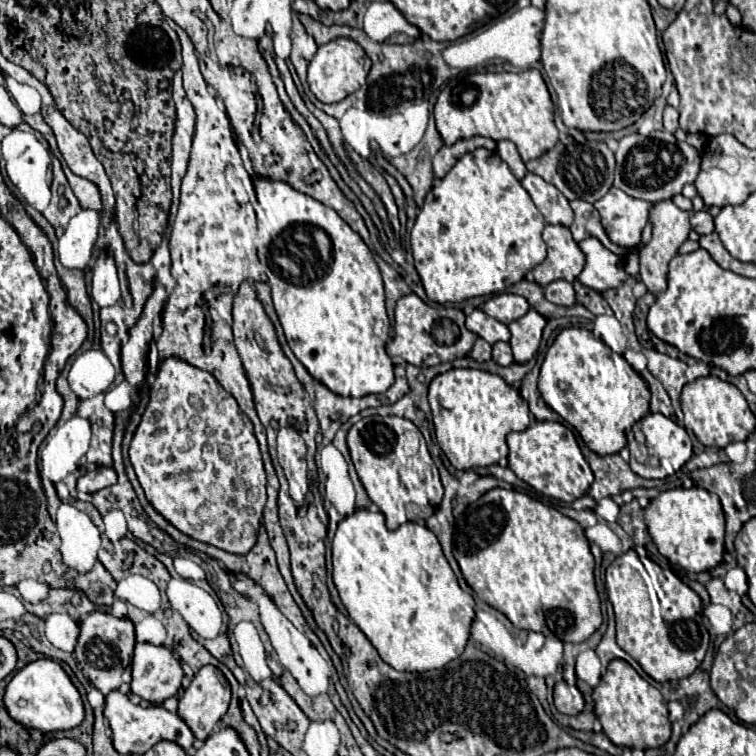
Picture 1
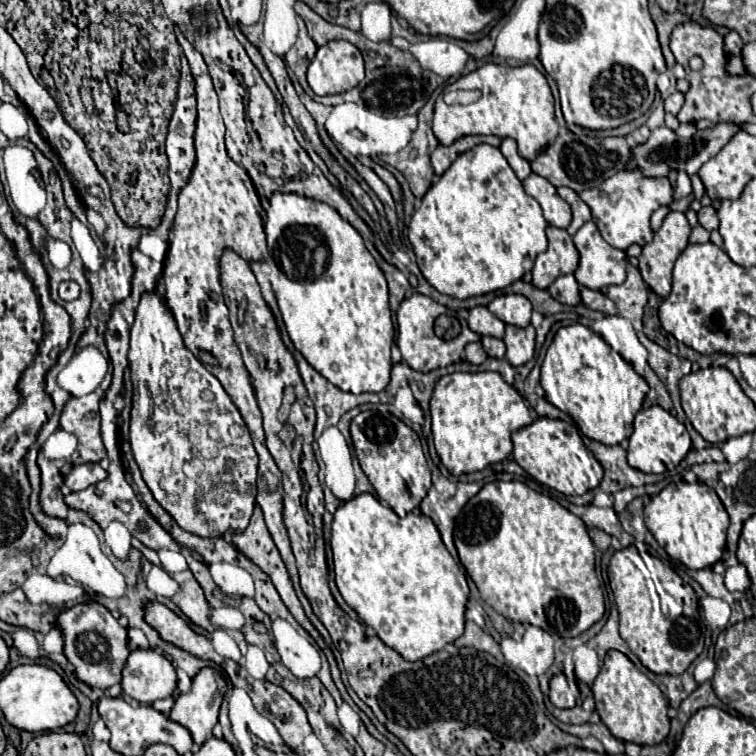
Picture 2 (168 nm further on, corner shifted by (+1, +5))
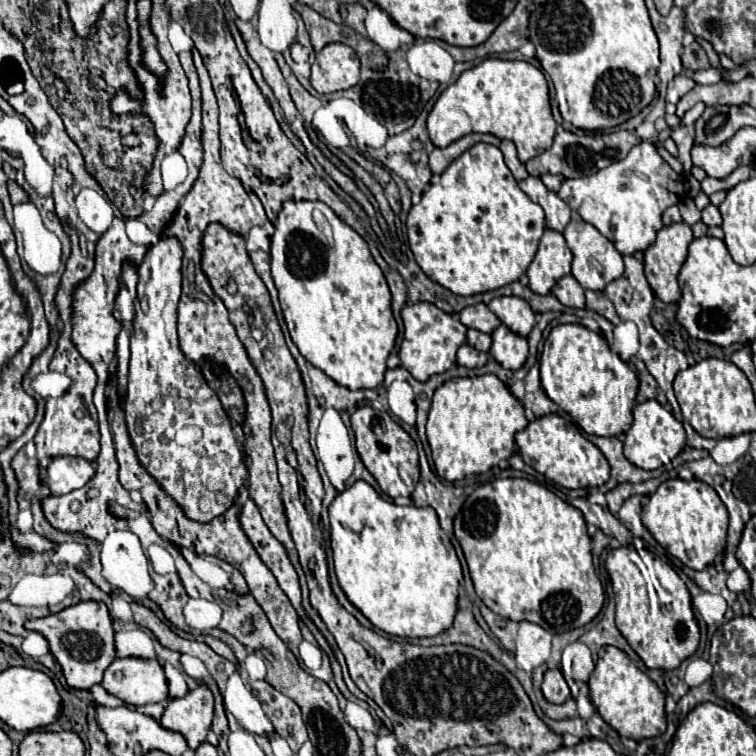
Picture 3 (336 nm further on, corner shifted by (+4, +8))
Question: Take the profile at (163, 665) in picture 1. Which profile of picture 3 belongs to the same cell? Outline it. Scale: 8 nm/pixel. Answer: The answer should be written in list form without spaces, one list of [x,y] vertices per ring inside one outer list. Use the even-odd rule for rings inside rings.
[[[117,658],[105,670],[101,686],[131,706],[163,702],[169,698],[163,666],[151,658]]]

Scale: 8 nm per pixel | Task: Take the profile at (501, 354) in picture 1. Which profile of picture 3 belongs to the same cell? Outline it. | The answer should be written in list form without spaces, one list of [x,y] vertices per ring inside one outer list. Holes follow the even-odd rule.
[[[469,330],[467,332],[467,338],[469,338],[469,344],[475,346],[477,350],[489,352],[489,348],[491,348],[491,336],[489,334],[479,332],[479,330]]]

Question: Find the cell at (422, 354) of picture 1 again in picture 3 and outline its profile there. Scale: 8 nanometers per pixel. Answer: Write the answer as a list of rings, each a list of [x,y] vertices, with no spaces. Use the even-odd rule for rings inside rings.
[[[417,302],[417,304],[403,306],[401,318],[403,318],[405,334],[399,348],[399,358],[401,358],[403,368],[407,368],[415,380],[423,382],[429,376],[445,372],[455,364],[455,354],[459,346],[467,342],[465,340],[467,328],[459,322],[457,316],[439,310],[435,304]]]

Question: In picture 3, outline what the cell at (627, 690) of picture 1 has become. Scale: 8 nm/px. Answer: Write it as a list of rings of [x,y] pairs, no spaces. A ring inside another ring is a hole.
[[[601,648],[597,666],[589,678],[591,702],[601,714],[601,718],[617,730],[623,738],[645,740],[661,736],[667,728],[665,722],[665,694],[657,688],[657,684],[641,672],[623,650],[619,648]]]

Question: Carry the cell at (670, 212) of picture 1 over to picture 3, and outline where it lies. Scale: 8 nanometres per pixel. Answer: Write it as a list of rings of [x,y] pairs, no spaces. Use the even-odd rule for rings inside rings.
[[[675,222],[657,232],[655,242],[645,250],[643,266],[649,286],[663,302],[677,302],[681,296],[677,274],[687,258],[687,246],[693,240],[691,226]]]

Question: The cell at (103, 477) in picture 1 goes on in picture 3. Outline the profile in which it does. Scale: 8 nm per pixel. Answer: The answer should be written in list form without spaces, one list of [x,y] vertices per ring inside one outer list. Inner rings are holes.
[[[53,458],[53,462],[47,466],[45,484],[53,496],[61,496],[75,488],[83,488],[93,478],[93,472],[93,464],[83,458]]]

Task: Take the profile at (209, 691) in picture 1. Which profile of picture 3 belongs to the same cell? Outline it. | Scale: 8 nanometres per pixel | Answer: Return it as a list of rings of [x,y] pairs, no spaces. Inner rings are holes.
[[[199,684],[195,690],[189,690],[181,698],[169,700],[161,726],[175,730],[185,736],[189,748],[197,748],[205,742],[205,736],[213,720],[213,694],[205,684]]]

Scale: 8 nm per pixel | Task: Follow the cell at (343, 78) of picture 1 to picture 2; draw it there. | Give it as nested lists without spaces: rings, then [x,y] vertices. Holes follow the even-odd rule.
[[[332,41],[318,49],[308,67],[308,85],[316,95],[336,95],[364,79],[362,53],[348,41]]]

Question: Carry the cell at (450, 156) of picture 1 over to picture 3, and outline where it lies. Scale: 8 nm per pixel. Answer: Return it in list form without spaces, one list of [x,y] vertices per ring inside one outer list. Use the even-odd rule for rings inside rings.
[[[467,134],[467,136],[459,138],[459,140],[455,140],[453,144],[449,144],[447,148],[435,148],[429,154],[429,166],[431,166],[433,174],[441,174],[457,156],[461,156],[467,148],[471,148],[477,142],[487,142],[487,144],[499,146],[501,140],[497,136],[493,136],[493,134]]]

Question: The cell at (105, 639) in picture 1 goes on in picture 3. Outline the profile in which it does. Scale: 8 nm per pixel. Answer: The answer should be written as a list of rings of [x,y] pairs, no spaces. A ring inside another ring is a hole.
[[[77,602],[57,614],[49,614],[45,618],[27,620],[27,630],[35,630],[49,640],[51,654],[63,668],[63,676],[71,688],[89,690],[91,686],[103,680],[105,668],[117,658],[115,656],[115,630],[109,610],[103,602]]]

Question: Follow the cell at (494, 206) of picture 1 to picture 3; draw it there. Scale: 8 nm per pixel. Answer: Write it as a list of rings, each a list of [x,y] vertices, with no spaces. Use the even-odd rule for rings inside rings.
[[[475,144],[453,160],[439,176],[439,182],[423,192],[421,202],[413,206],[407,216],[407,238],[417,264],[433,282],[459,296],[489,292],[519,280],[537,254],[543,230],[545,214],[541,206],[521,192],[517,180],[513,180],[513,174],[503,162],[501,150],[491,144]]]

